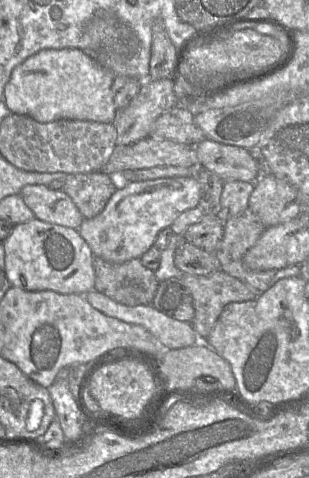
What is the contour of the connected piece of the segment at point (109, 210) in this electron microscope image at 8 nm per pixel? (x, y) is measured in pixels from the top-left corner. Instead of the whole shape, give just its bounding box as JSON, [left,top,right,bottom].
[78,177,201,263]

